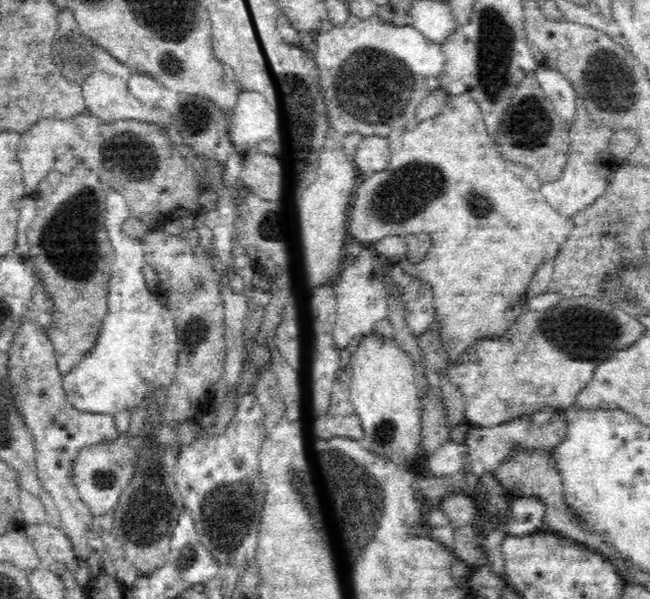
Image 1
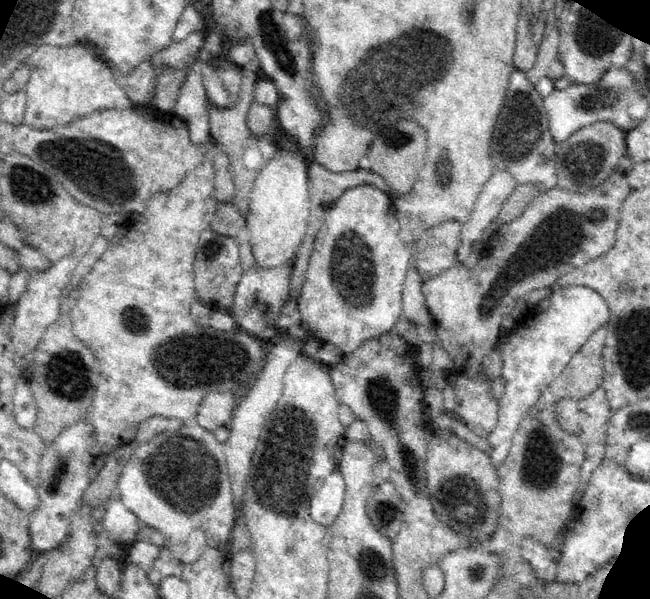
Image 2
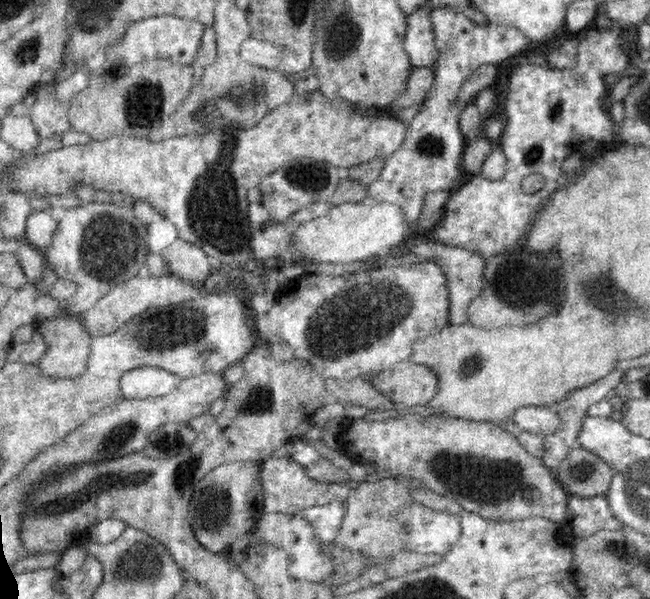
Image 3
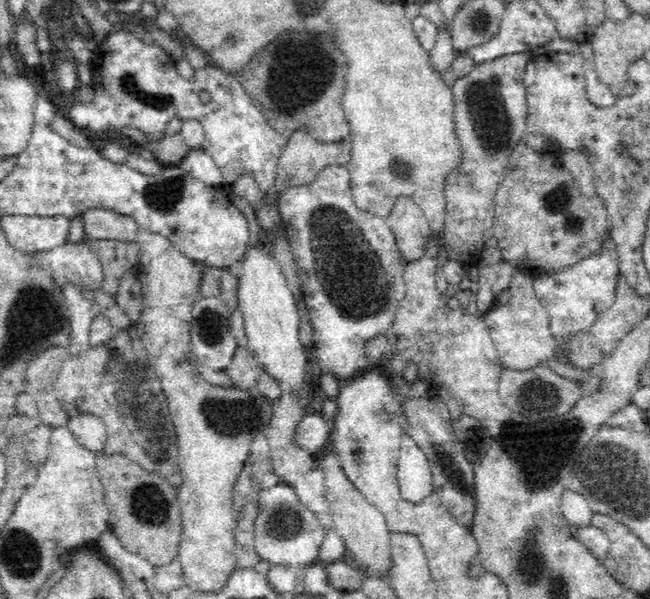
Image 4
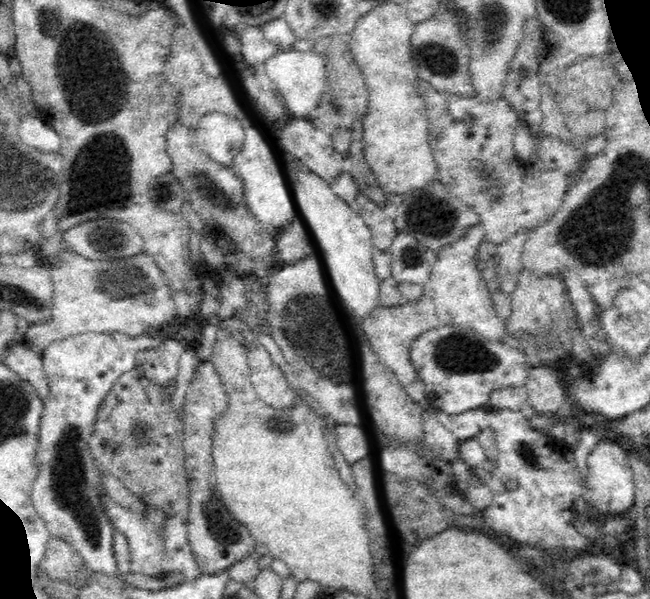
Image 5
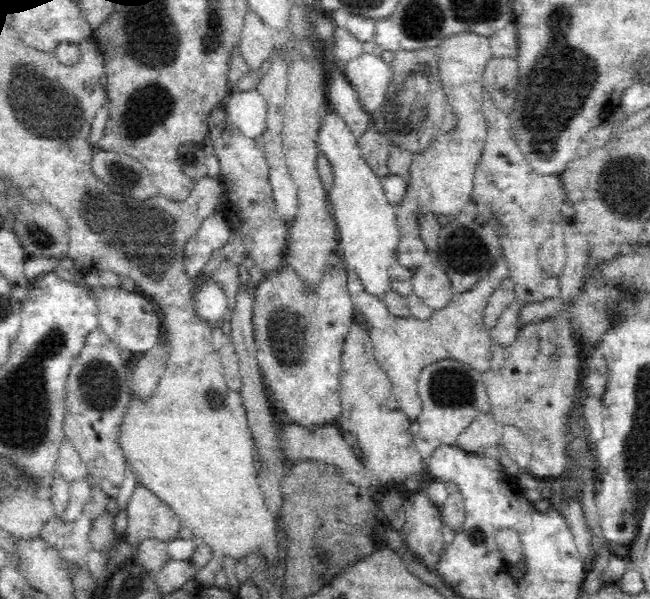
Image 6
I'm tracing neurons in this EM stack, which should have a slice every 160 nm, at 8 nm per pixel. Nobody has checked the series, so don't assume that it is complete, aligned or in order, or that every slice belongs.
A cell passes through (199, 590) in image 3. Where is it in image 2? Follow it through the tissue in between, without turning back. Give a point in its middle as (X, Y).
(536, 485)

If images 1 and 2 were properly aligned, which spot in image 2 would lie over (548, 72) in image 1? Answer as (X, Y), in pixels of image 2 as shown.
(21, 418)

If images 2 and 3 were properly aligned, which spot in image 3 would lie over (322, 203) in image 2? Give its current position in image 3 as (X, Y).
(411, 255)

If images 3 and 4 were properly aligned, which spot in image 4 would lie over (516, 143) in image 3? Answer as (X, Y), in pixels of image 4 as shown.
(159, 117)

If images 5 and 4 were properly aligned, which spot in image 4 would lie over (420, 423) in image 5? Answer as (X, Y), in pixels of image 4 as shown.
(236, 163)

